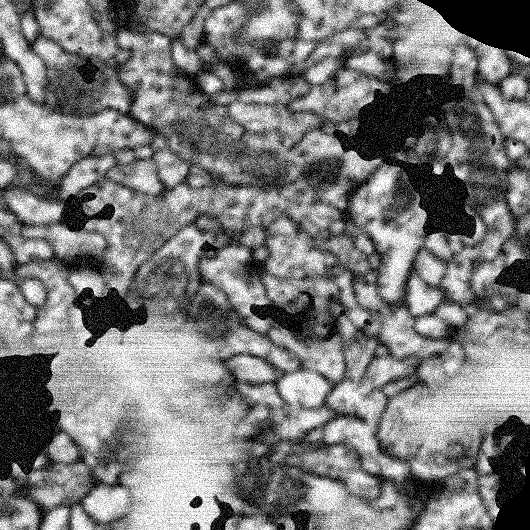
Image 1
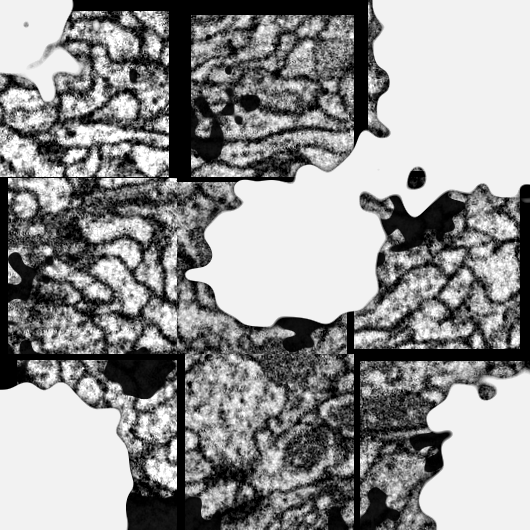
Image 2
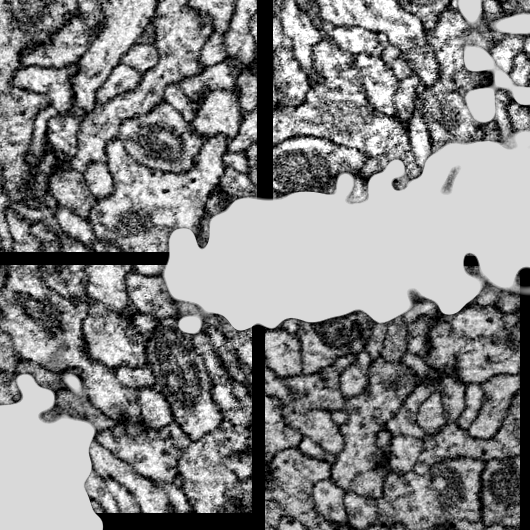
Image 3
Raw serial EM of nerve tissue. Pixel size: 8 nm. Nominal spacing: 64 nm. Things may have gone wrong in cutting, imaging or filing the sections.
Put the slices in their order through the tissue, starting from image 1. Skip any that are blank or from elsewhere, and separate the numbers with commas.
1, 3, 2

